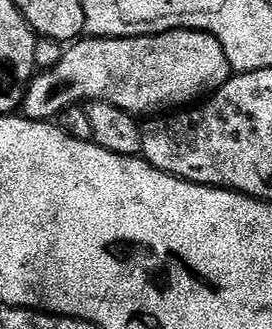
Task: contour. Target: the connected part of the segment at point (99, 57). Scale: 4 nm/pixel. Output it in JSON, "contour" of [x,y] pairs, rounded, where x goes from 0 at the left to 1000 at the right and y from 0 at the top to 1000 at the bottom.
{"contour":[[[621,91],[533,116],[316,109],[232,161],[221,195],[129,222],[77,331],[99,359],[199,365],[290,316],[393,310],[496,353],[581,353],[754,301],[849,231],[809,122],[754,91]]]}

